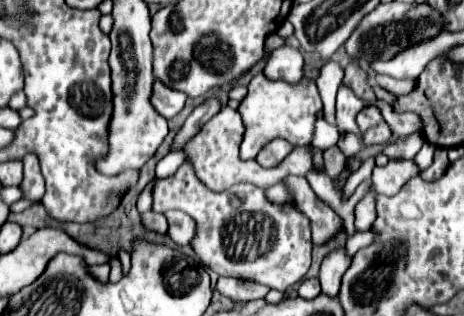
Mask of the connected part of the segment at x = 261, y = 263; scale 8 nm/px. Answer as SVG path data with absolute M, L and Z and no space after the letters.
M186 162L174 176L158 178L152 188L152 210L182 210L196 220L196 238L192 248L198 258L218 276L234 276L266 284L268 288L286 292L300 282L310 268L310 222L300 214L288 214L280 206L272 206L264 198L262 188L252 184L236 184L224 192L208 190Z

